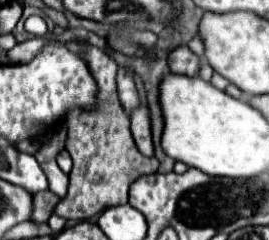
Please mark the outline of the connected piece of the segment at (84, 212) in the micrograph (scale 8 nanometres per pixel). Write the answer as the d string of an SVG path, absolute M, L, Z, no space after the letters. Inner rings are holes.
M69 40L61 44L65 44L67 50L71 50L87 64L97 84L97 102L95 102L95 108L91 110L73 108L69 112L69 118L67 118L69 136L67 136L65 148L73 158L73 168L69 172L67 196L57 204L55 214L67 220L89 220L93 214L99 214L109 206L125 204L127 192L133 180L147 174L155 174L159 168L159 162L157 158L143 156L133 142L127 112L123 110L117 96L117 80L115 80L117 64L107 54L107 50L91 44L81 44L79 40ZM133 158L135 158L135 164L133 164Z

